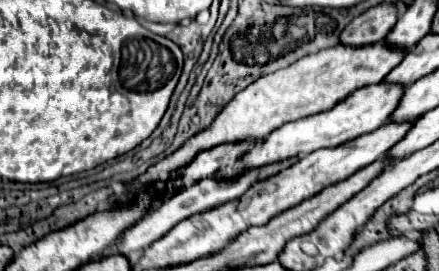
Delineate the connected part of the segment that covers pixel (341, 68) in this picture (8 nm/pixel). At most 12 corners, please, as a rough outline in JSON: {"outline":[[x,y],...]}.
{"outline":[[338,44],[258,78],[210,128],[126,188],[198,150],[260,140],[382,82],[406,52]]}

